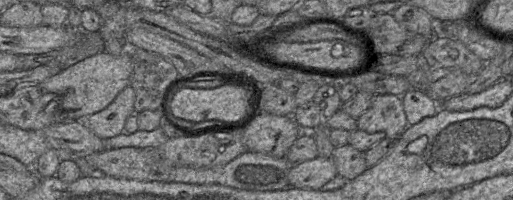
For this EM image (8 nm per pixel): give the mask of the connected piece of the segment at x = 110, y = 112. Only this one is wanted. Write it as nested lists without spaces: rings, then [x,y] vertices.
[[[125,87],[105,109],[82,120],[84,126],[100,139],[108,139],[122,133],[128,116],[134,111],[135,92]]]

